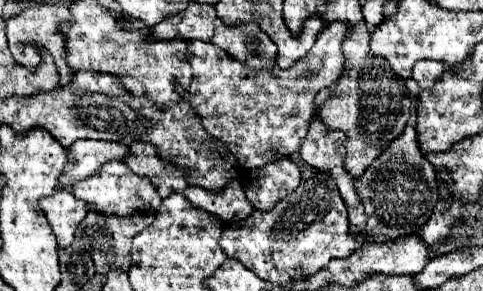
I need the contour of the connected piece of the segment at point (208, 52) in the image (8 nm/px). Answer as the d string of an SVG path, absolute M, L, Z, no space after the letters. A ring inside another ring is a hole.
M332 22L332 26L318 36L306 58L288 70L280 70L278 64L274 64L270 72L248 70L210 42L188 42L188 62L194 76L182 96L202 118L208 134L222 140L246 170L268 164L274 154L290 156L308 134L316 94L330 86L342 72L344 56L340 54L340 42L344 42L344 30L348 30L344 22Z

